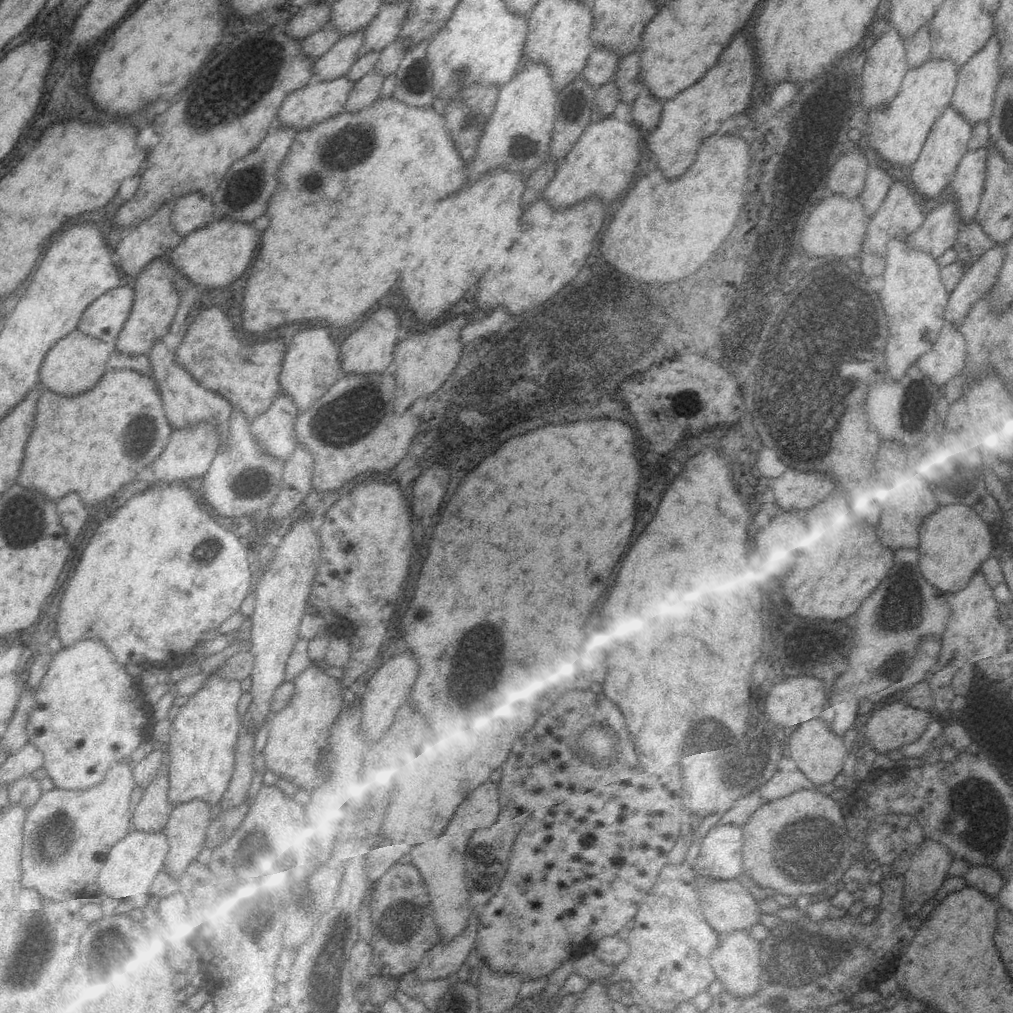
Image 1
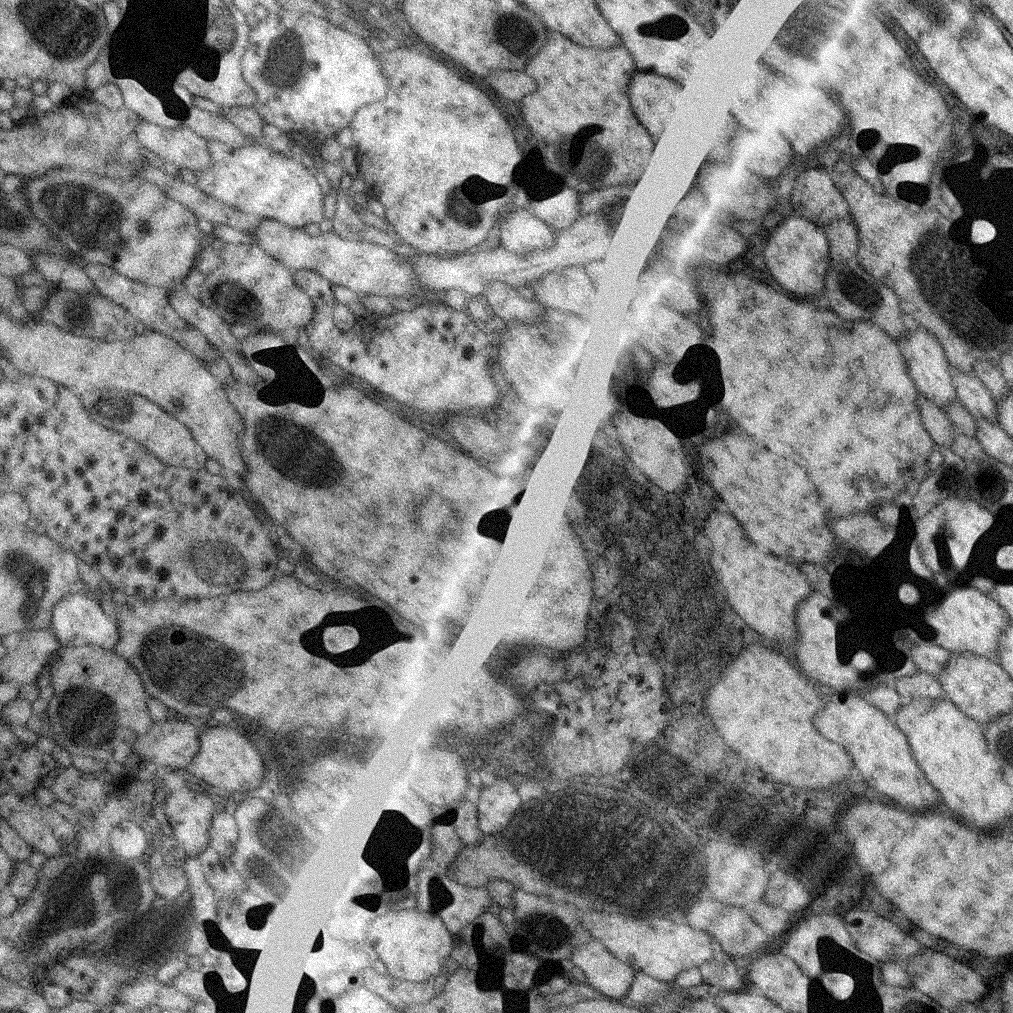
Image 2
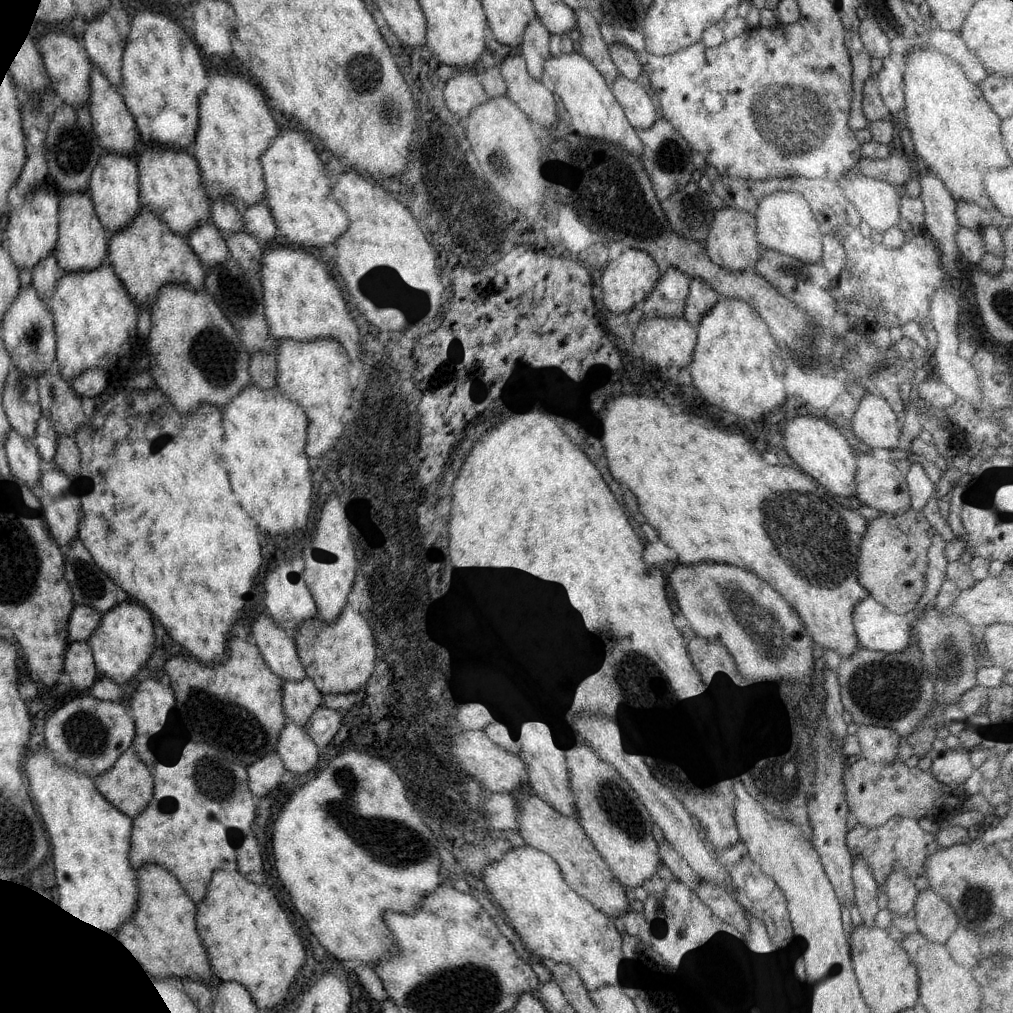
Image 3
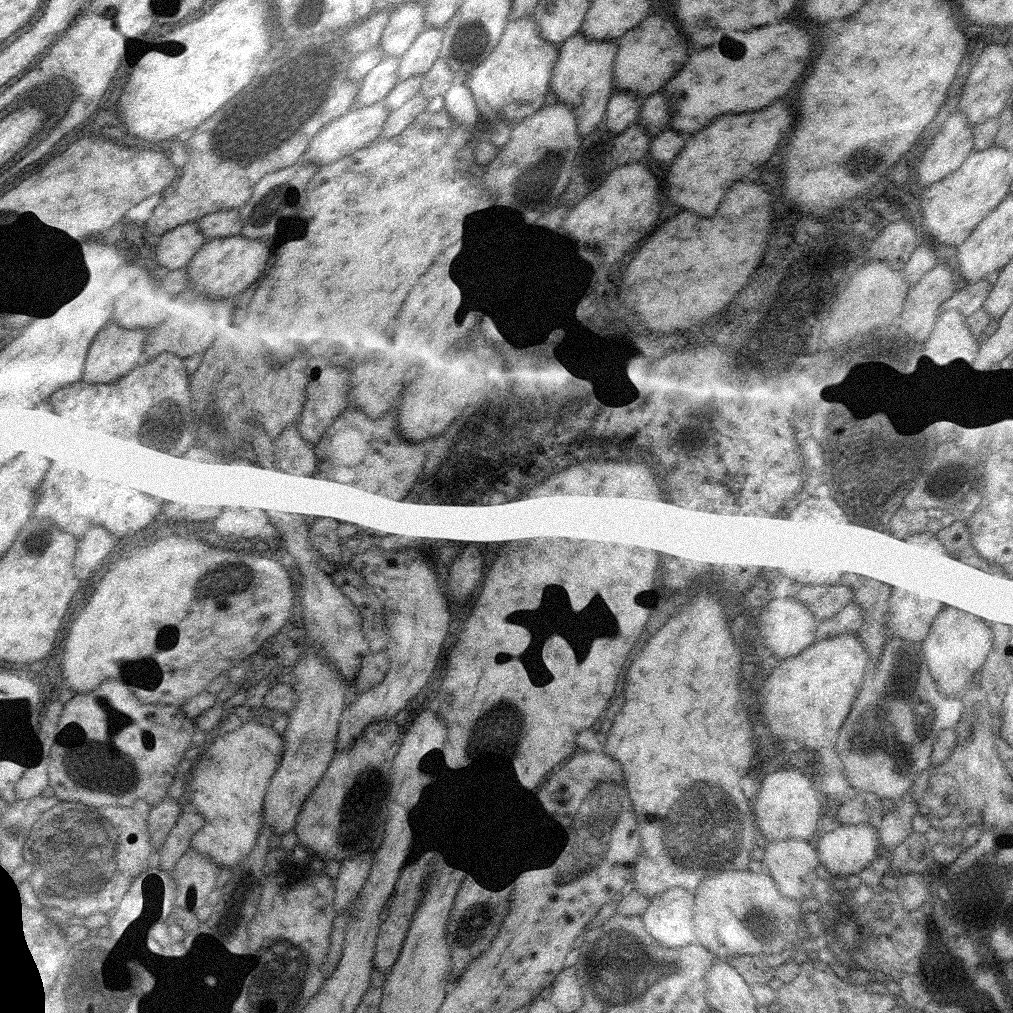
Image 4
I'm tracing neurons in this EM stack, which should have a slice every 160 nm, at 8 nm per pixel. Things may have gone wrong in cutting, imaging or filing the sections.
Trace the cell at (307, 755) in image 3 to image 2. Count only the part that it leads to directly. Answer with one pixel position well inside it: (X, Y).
(522, 231)

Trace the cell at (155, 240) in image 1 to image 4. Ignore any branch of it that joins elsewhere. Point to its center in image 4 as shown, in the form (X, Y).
(178, 247)

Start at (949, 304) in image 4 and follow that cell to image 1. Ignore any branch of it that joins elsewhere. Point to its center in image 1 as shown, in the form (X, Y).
(937, 236)

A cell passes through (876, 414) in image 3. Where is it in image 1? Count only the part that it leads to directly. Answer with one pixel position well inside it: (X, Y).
(888, 727)

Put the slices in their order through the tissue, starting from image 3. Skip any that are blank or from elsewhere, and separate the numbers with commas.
3, 4, 2, 1

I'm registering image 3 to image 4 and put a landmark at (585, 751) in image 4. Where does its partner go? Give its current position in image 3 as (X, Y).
(659, 559)

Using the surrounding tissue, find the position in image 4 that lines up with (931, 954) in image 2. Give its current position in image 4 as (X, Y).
(979, 79)

